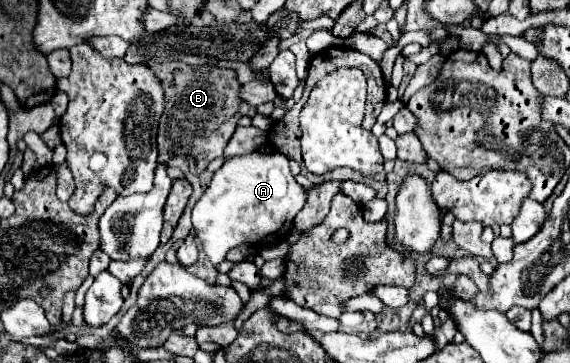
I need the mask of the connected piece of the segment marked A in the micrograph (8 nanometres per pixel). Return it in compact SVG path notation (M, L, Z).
M254 151L242 157L230 157L222 169L218 169L192 209L192 223L202 251L218 267L230 249L240 245L264 247L284 241L292 231L296 213L304 207L304 187L296 183L288 167L284 153Z

